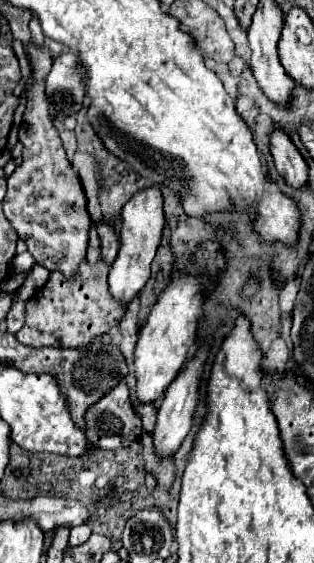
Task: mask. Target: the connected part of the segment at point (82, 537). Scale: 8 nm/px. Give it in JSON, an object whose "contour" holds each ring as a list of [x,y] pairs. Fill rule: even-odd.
{"contour":[[[87,524],[75,526],[71,528],[71,538],[69,538],[69,546],[79,546],[83,542],[87,542],[87,538],[91,536],[91,528]]]}

